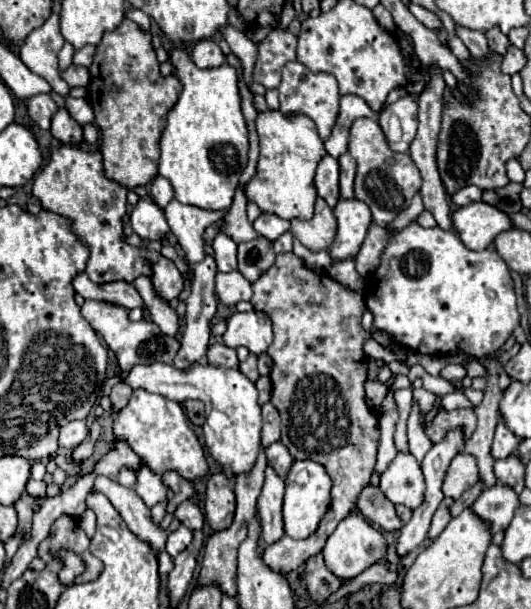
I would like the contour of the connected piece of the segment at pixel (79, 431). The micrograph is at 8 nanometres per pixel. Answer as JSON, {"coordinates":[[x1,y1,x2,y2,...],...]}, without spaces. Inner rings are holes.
{"coordinates":[[72,420,70,424,66,424,66,426,60,428,60,446,72,450,72,448,76,448,86,436,88,436,88,430,86,430,84,420]]}

